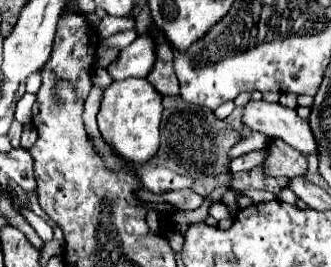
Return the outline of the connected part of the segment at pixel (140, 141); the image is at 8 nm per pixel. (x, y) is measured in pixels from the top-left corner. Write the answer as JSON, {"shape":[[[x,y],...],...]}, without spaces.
{"shape":[[[124,79],[114,81],[102,95],[98,111],[98,129],[104,141],[126,161],[134,165],[148,163],[160,147],[160,117],[162,117],[162,95],[146,79]]]}

